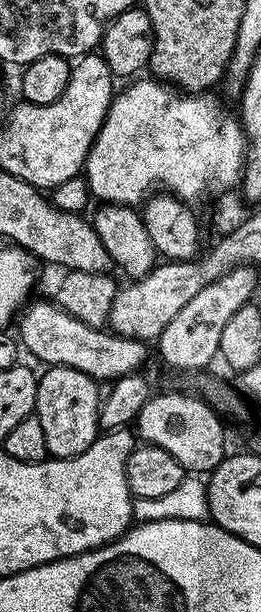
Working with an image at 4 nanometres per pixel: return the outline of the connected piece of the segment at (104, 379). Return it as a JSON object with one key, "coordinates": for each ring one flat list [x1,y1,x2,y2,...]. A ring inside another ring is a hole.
{"coordinates":[[32,300,18,314,17,326,19,325,18,340,21,342,22,348,27,349,39,361,44,361,44,366,54,367,64,365,70,369,81,371,85,375,89,375,95,381,100,383,110,383,117,380,118,377,128,377,130,373,140,372,147,361,148,346,142,341,133,339,132,337,122,337,120,333,112,333,106,328,94,329,85,323,81,323,81,319,77,319,73,315,69,315,60,309,58,305,47,301]]}

